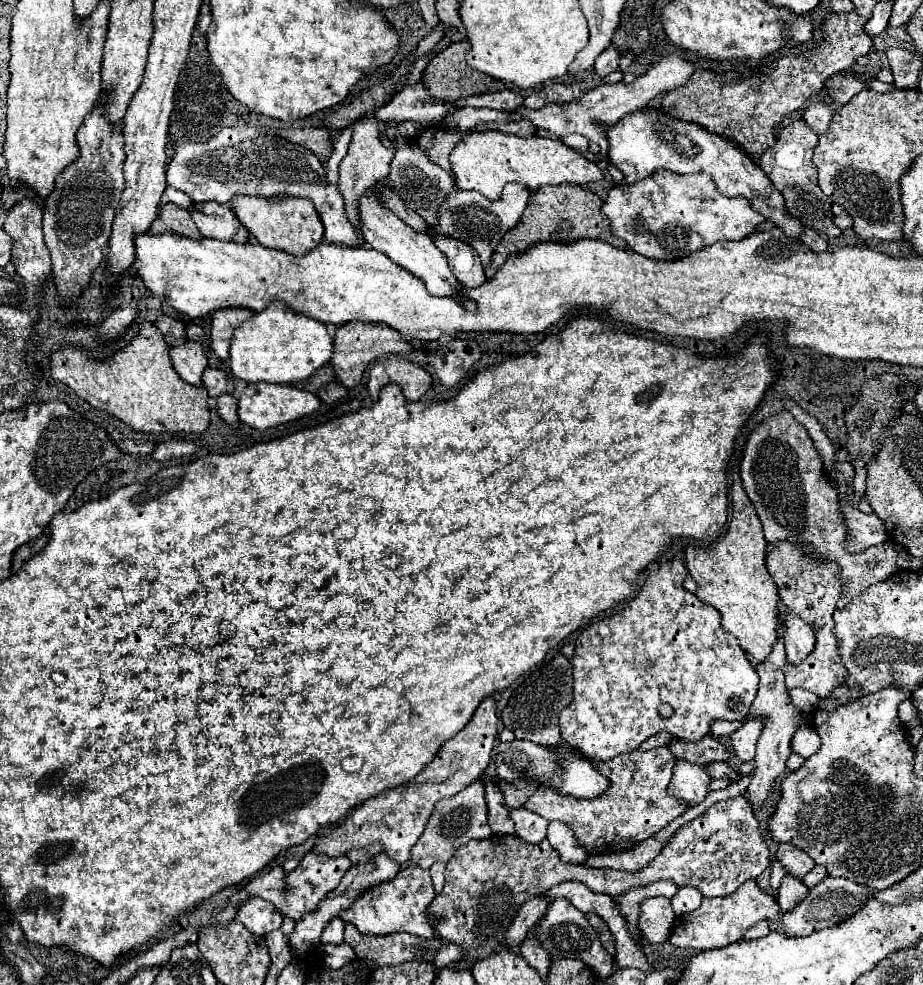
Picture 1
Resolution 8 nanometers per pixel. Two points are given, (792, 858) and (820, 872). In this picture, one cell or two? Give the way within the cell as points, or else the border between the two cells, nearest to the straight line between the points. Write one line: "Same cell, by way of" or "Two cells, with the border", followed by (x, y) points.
Two cells, with the border (802, 880), (813, 869), (813, 866), (816, 865)

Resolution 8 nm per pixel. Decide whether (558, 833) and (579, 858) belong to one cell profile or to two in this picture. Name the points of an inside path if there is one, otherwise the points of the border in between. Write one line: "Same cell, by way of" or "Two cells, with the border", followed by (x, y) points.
Same cell, by way of (567, 841), (569, 850)

